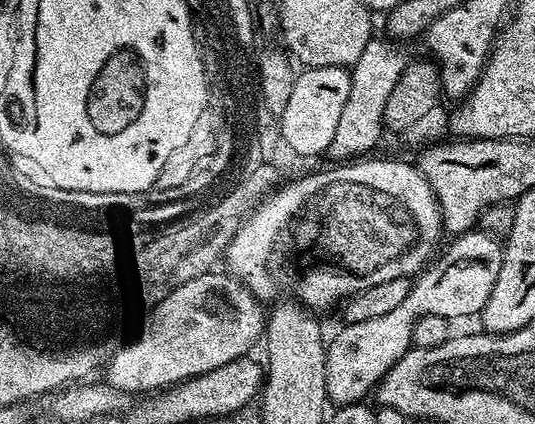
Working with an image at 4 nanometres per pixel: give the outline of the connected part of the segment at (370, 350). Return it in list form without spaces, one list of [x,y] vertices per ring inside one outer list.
[[[479,229],[465,231],[463,235],[455,236],[451,242],[448,252],[440,260],[437,258],[431,266],[415,276],[407,297],[397,307],[390,309],[390,313],[373,313],[369,319],[348,323],[333,339],[331,336],[327,340],[324,372],[326,373],[326,393],[333,404],[359,403],[365,397],[371,396],[381,377],[413,346],[412,329],[421,319],[427,316],[436,316],[455,321],[455,319],[464,319],[467,315],[476,317],[486,305],[486,301],[490,301],[494,281],[498,281],[498,269],[502,269],[504,260],[501,244],[493,236],[487,235],[486,232]]]

